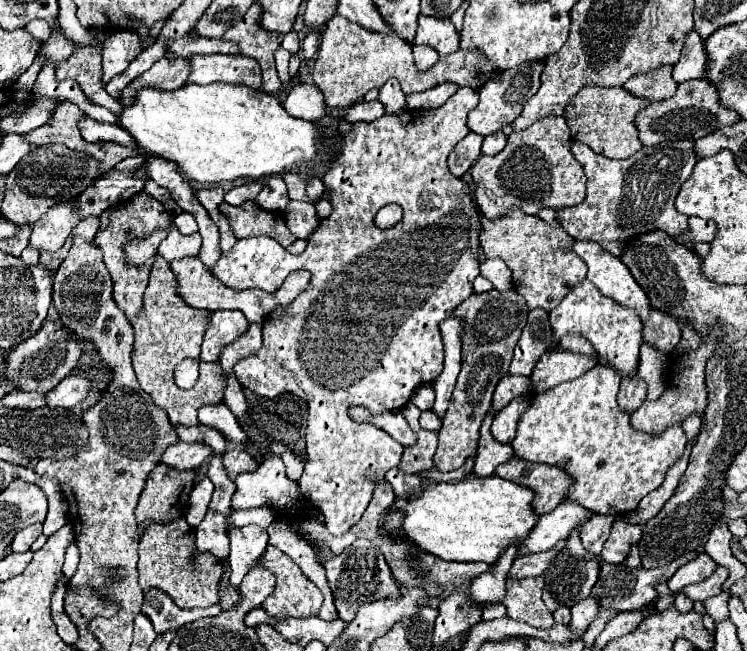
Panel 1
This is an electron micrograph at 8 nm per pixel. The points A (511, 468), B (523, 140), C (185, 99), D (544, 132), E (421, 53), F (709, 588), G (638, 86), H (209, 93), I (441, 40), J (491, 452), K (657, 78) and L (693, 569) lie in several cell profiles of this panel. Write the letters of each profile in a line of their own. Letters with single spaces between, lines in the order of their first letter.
A
B D
C H
E
F
G K
I
J
L

